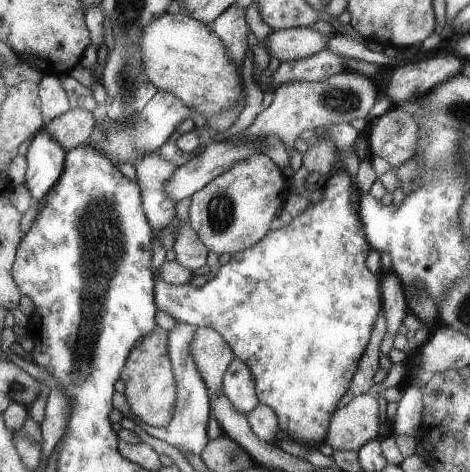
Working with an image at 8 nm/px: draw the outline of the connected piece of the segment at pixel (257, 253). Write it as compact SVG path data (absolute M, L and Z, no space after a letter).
M343 168L332 173L321 188L322 196L318 203L310 204L300 215L294 217L292 222L288 223L286 227L270 231L261 241L258 241L257 245L232 254L230 261L216 269L216 277L212 281L208 281L204 287L195 287L191 284L170 285L158 275L155 279L153 295L158 311L168 313L170 317L174 317L178 322L194 325L195 327L208 327L220 333L220 336L230 345L233 356L238 357L240 361L244 361L250 367L260 404L270 407L276 413L278 427L280 427L281 431L286 431L292 437L292 441L306 447L314 446L318 448L325 442L330 419L333 412L336 412L336 405L349 391L358 363L371 339L376 317L382 310L380 276L373 275L366 267L366 260L372 249L366 240L366 235L364 235L359 210L354 210L351 201L351 194L356 190L355 186L350 173Z

